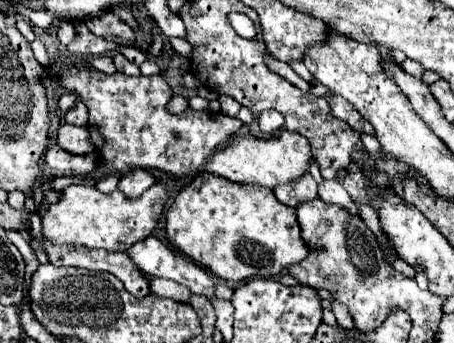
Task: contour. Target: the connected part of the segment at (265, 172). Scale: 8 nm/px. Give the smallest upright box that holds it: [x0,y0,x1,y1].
[205,130,313,190]

